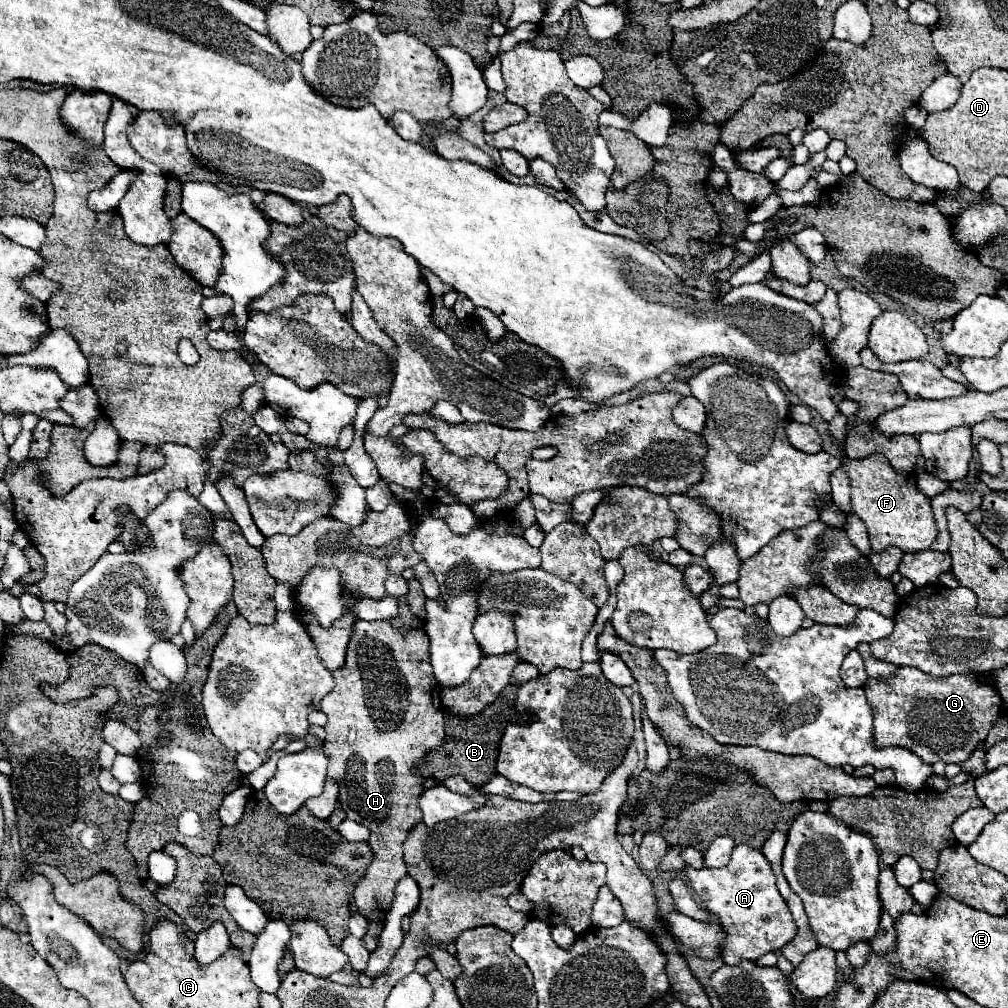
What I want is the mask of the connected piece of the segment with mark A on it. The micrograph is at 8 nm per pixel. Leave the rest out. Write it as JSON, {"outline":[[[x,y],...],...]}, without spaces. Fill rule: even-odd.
{"outline":[[[737,844],[727,866],[717,870],[686,868],[686,874],[695,894],[703,900],[705,908],[717,916],[727,934],[723,950],[719,952],[725,964],[735,966],[743,958],[757,960],[767,952],[777,952],[797,934],[795,920],[775,886],[775,874],[761,850]]]}

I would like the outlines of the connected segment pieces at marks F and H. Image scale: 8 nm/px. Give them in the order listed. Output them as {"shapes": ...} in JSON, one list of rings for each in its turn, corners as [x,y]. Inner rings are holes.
{"shapes":[[[[871,454],[859,460],[853,458],[843,458],[843,468],[849,474],[849,484],[851,484],[851,508],[853,512],[865,522],[867,534],[871,540],[871,548],[875,552],[883,552],[889,546],[897,546],[903,552],[919,552],[919,550],[929,550],[931,544],[937,538],[937,524],[935,516],[931,510],[931,500],[917,488],[915,474],[899,474],[893,470],[891,462],[883,458],[883,454]]],[[[357,620],[347,646],[347,660],[343,668],[333,672],[333,678],[335,688],[321,700],[321,710],[329,718],[325,724],[325,754],[329,758],[327,776],[339,784],[339,802],[347,812],[347,818],[371,830],[367,844],[371,846],[375,858],[355,886],[355,904],[365,918],[375,914],[379,916],[379,922],[385,922],[387,910],[391,910],[393,904],[395,886],[407,874],[403,862],[403,842],[413,824],[421,820],[417,796],[425,786],[423,778],[413,774],[413,768],[421,764],[429,750],[437,750],[445,742],[441,686],[435,682],[429,664],[429,638],[423,630],[401,634],[389,620]]]]}

